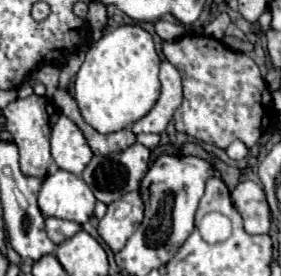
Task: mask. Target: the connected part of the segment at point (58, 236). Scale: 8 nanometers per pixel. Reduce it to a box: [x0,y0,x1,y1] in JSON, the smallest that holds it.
[46,218,82,244]

